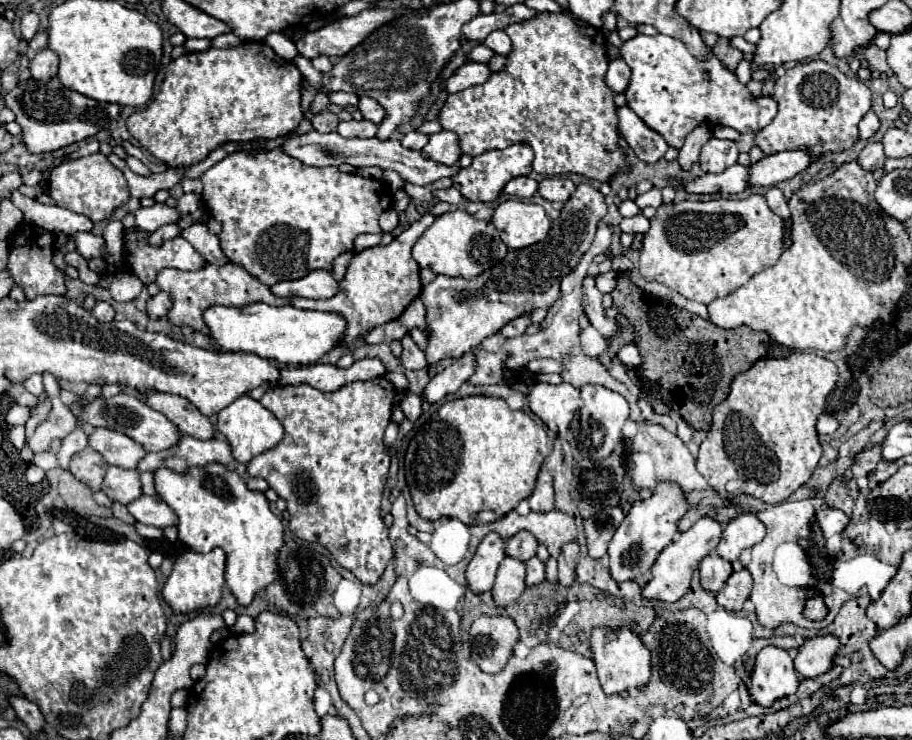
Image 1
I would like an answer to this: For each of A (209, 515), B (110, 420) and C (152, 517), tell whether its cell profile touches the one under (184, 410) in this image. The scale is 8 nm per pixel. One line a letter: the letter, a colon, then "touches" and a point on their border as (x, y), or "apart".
A: apart
B: touches (163, 415)
C: apart

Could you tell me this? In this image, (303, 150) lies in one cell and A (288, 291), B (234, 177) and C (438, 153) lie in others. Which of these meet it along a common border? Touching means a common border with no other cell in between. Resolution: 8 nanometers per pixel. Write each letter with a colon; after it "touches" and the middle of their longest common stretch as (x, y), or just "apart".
A: apart
B: touches (305, 163)
C: touches (435, 161)

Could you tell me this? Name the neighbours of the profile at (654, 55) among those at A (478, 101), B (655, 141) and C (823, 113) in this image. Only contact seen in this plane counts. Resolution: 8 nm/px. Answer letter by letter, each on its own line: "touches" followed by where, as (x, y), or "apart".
A: touches (607, 50)
B: touches (648, 125)
C: touches (773, 116)

